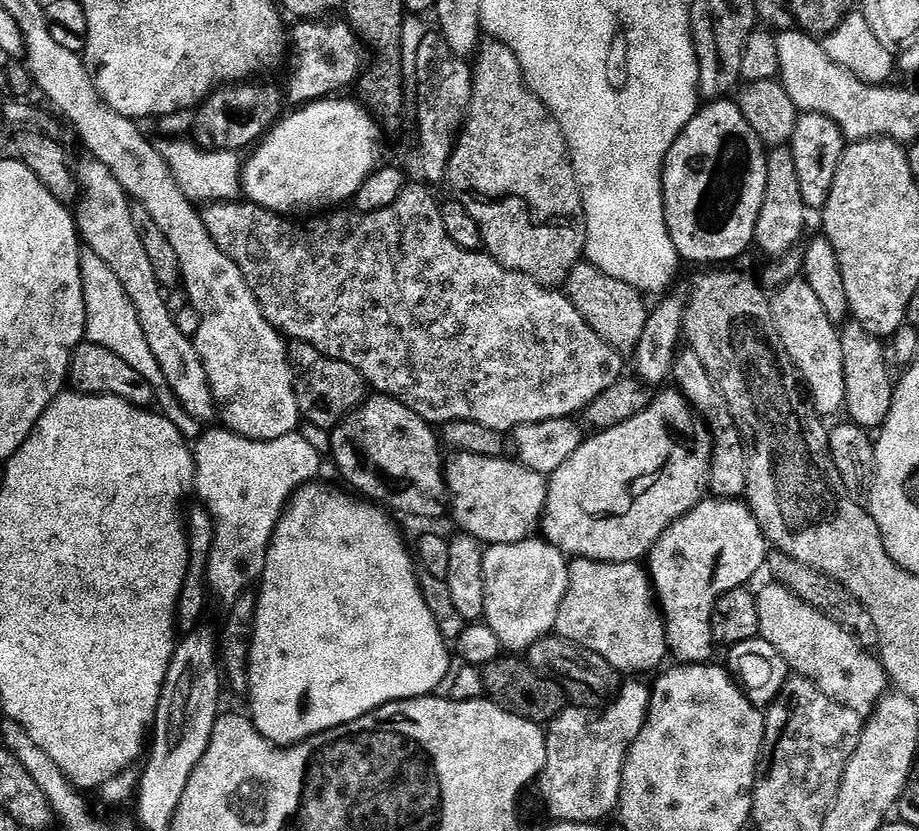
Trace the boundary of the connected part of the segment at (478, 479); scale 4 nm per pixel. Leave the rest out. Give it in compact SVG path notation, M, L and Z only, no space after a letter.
M457 451L454 458L443 469L443 483L446 485L446 496L450 501L450 512L456 519L461 533L472 536L481 544L513 544L529 539L541 521L545 500L548 497L548 480L534 470L524 467L515 459L506 460L501 457L482 457Z

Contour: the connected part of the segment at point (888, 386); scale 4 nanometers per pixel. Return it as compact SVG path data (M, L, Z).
M848 322L843 325L840 341L842 342L842 366L844 367L846 386L843 411L848 412L847 419L858 427L865 430L879 430L890 414L892 393L894 391L894 375L892 376L891 370L888 369L888 360L884 357L883 346L880 345L883 343L877 337L869 335L863 326L855 322Z

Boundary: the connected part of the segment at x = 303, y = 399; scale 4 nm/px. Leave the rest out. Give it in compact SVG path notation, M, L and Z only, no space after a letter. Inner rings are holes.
M299 342L288 344L288 362L294 373L294 387L301 417L307 423L309 420L314 427L331 430L344 417L349 416L353 408L359 408L364 403L366 385L352 366L326 358L326 354L314 350L314 346Z

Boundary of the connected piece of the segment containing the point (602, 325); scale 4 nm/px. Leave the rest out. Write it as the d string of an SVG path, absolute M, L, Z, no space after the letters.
M578 266L568 276L566 295L574 310L578 310L578 314L602 342L608 344L617 354L635 353L650 311L649 305L644 305L645 297L641 293L625 283L601 275L590 266Z

